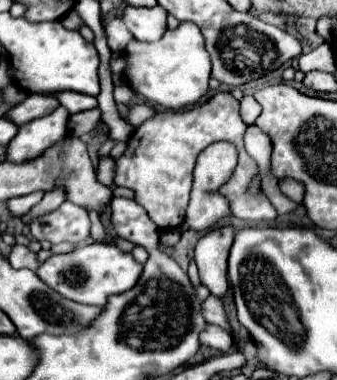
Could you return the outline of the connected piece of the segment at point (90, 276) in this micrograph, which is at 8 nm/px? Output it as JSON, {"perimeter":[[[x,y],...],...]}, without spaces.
{"perimeter":[[[91,243],[91,245],[81,245],[65,255],[51,255],[45,263],[41,263],[37,275],[43,279],[43,283],[47,283],[51,289],[59,291],[67,299],[85,305],[103,307],[109,295],[129,291],[137,283],[141,271],[143,265],[137,263],[131,253],[121,251],[117,245]]]}

